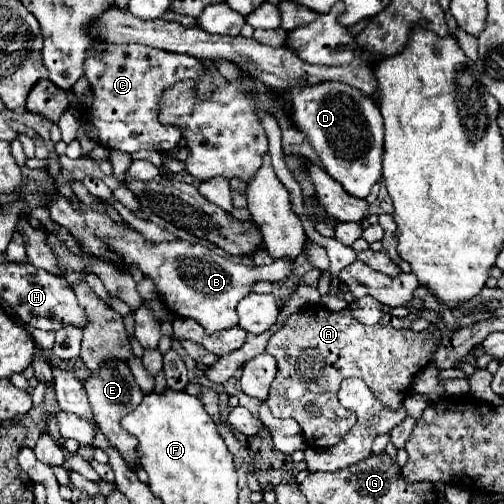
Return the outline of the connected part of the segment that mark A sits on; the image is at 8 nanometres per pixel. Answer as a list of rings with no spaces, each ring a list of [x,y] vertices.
[[[314,306],[294,314],[272,334],[266,348],[278,362],[278,374],[266,404],[276,418],[294,418],[302,426],[310,448],[330,448],[356,424],[356,414],[338,402],[340,382],[356,376],[372,388],[372,394],[386,408],[402,408],[414,376],[432,360],[432,352],[440,342],[440,330],[430,328],[414,332],[382,324],[364,326],[352,316],[350,308],[332,312],[324,306]]]

